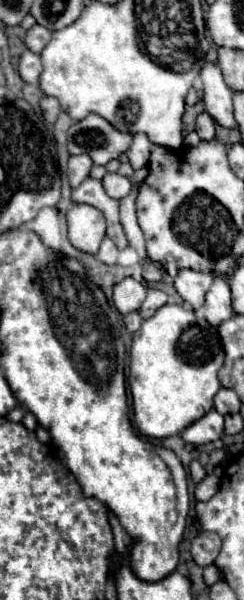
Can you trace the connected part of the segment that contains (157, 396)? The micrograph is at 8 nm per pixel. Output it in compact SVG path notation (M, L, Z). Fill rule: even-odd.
M164 305L136 331L130 349L130 377L134 423L146 437L164 439L180 435L214 405L212 399L222 387L218 371L224 363L224 349L216 327L194 315L184 305Z

